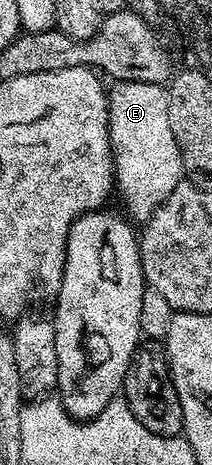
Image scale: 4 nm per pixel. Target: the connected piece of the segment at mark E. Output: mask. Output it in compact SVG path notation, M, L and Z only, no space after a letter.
M117 80L112 86L108 91L107 107L115 188L117 194L122 195L129 216L136 221L145 221L168 199L169 193L181 183L186 171L182 150L169 124L170 93L163 84L158 83Z

